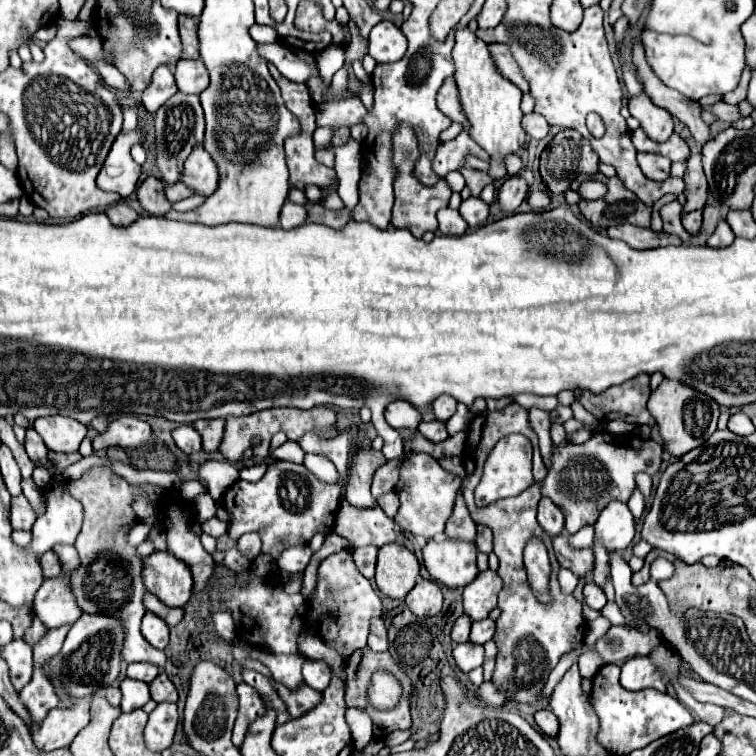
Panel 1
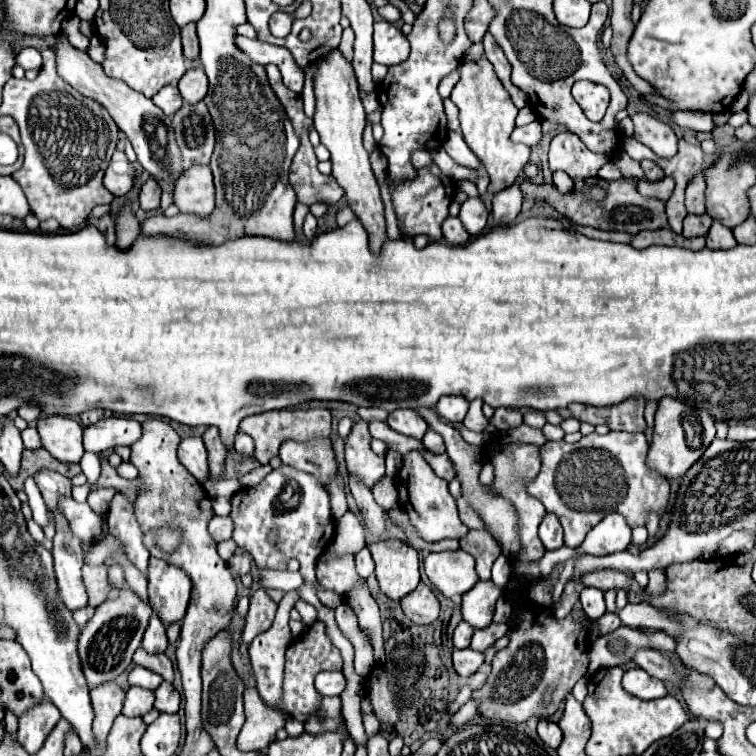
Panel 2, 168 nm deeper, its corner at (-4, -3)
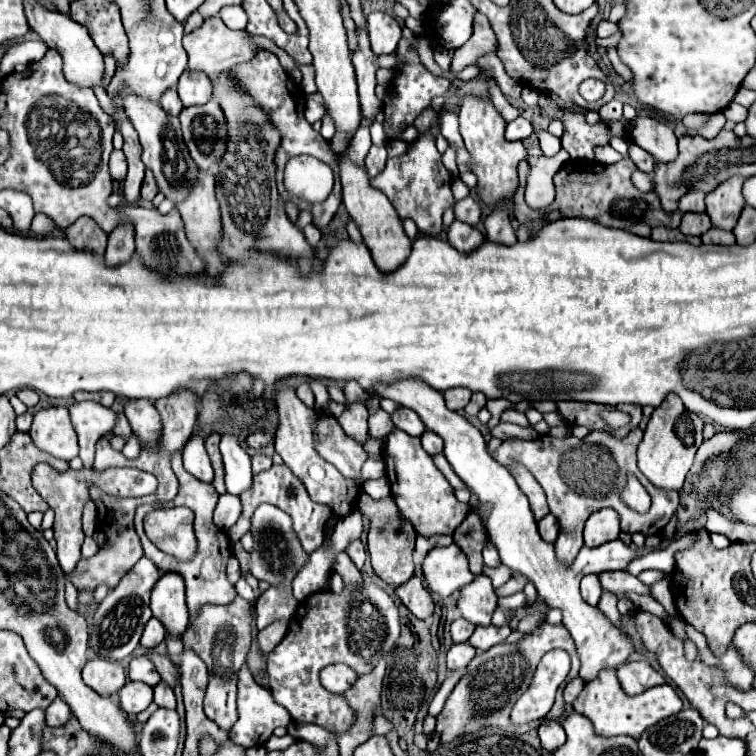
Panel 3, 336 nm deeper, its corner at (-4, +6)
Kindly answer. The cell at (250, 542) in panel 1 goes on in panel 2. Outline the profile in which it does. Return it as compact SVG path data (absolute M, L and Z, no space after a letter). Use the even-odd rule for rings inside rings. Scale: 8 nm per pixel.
M234 554L230 560L230 566L234 568L234 574L244 576L250 572L250 556L248 554Z

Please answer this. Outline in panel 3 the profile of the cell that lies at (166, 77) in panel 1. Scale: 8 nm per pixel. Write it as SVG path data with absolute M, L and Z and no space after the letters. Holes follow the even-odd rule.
M170 87L162 97L160 97L160 105L164 107L164 111L168 111L170 115L178 115L182 111L182 101L176 93L176 87Z

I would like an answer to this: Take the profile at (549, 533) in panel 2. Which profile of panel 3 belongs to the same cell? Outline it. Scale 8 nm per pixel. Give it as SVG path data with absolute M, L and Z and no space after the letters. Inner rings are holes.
M548 513L542 521L538 521L538 531L540 531L544 541L554 543L556 537L558 537L558 521L556 521L556 517L552 513Z

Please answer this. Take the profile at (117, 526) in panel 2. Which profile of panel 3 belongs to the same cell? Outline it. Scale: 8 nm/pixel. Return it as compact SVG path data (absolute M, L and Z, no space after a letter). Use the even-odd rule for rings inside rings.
M142 557L122 579L120 583L110 589L110 593L104 597L104 601L98 605L92 627L90 627L90 653L94 657L110 659L110 661L122 661L128 657L140 643L140 635L148 619L152 617L150 611L150 591L154 583L160 577L160 569L148 559Z

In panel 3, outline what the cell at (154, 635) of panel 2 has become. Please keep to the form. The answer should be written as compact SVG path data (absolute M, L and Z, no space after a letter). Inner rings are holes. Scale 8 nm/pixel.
M152 617L152 619L146 623L146 627L144 627L140 645L146 647L146 649L154 649L156 645L160 645L160 643L164 641L164 637L166 637L166 629L164 629L164 625Z

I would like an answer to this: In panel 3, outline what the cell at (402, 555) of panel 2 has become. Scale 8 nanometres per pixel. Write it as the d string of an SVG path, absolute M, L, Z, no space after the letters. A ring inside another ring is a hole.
M362 493L360 499L358 499L358 509L370 519L368 551L370 551L374 573L384 583L388 583L392 587L398 587L398 585L406 583L414 575L414 561L412 561L414 539L416 539L414 527L410 523L402 521L402 517L398 513L398 507L396 507L396 503L394 503L392 497L382 499L382 501L374 501L366 493Z

